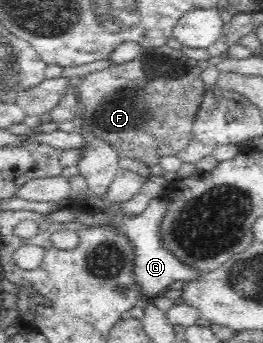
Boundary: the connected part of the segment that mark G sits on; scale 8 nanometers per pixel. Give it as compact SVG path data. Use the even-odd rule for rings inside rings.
M166 191L152 198L142 213L135 215L133 218L111 218L105 213L93 212L89 213L84 219L83 223L89 227L96 225L105 225L111 223L113 227L119 227L125 237L131 241L135 247L135 276L138 287L140 288L140 306L151 303L152 299L161 293L163 288L169 288L172 282L190 281L197 275L201 274L198 268L193 268L190 264L185 264L180 258L177 258L172 252L165 247L163 239L161 239L161 219L165 214L168 202L165 197Z

